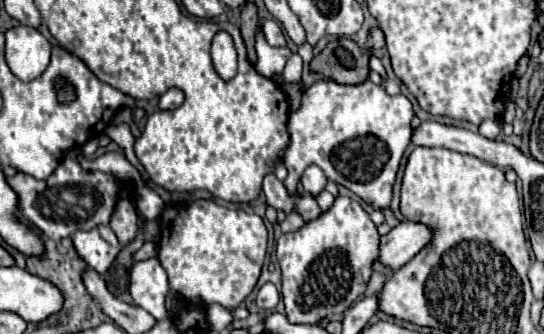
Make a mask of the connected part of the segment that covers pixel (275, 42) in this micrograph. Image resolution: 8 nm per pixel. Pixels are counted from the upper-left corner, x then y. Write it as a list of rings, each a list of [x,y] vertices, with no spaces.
[[[265,20],[261,24],[261,32],[263,32],[269,46],[285,46],[287,44],[285,34],[283,34],[281,26],[277,24],[277,20]]]

